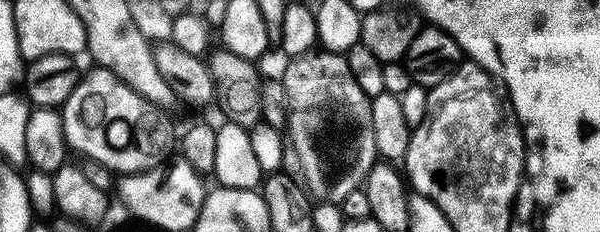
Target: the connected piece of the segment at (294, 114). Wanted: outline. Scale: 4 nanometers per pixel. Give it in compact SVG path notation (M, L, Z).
M313 51L293 57L287 64L282 74L284 90L288 96L286 137L290 142L291 152L292 149L296 152L296 161L300 164L299 176L307 192L317 202L338 203L346 199L349 191L363 186L368 172L378 161L374 143L374 123L370 119L372 98L366 95L366 91L362 91L362 87L358 87L354 75L350 75L347 56L327 51Z

